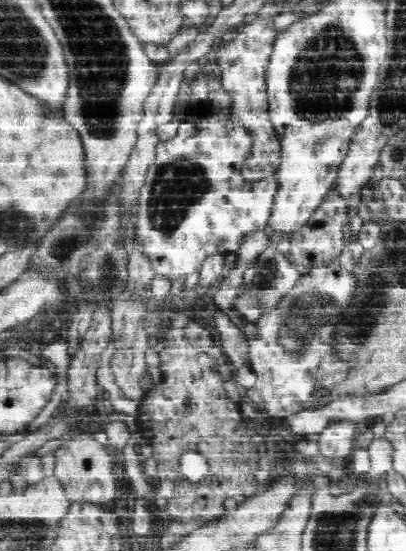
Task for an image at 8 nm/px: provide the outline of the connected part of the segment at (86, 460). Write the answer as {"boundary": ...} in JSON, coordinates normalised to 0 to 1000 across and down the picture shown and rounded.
{"boundary":[[[207,780],[195,788],[160,795],[133,817],[133,862],[158,893],[163,907],[214,909],[217,913],[264,913],[288,897],[288,868],[278,862],[283,849],[281,822],[239,800],[229,782]]]}

